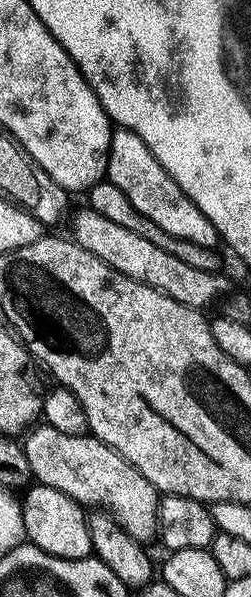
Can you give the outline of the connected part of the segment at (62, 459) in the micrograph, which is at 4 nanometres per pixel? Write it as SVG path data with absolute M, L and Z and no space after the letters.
M39 424L26 435L25 449L31 477L38 485L57 488L84 508L102 508L141 543L150 543L150 538L160 533L159 491L111 446L94 436L62 434L52 426Z

